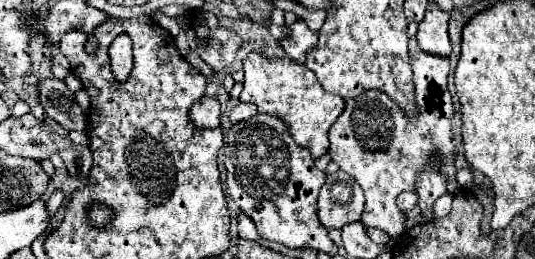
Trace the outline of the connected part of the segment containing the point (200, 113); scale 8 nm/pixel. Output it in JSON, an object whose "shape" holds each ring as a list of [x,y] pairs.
{"shape":[[[204,96],[190,108],[190,120],[196,128],[216,128],[220,126],[220,102],[216,98]]]}

